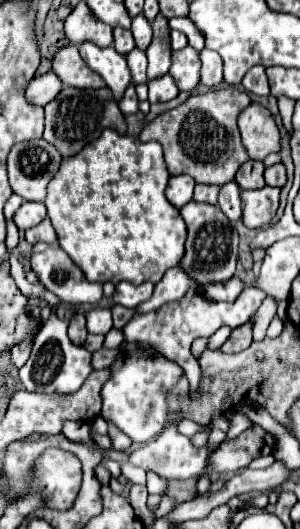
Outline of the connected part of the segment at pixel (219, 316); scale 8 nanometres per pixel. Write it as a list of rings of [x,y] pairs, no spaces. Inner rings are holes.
[[[193,288],[181,300],[163,304],[159,310],[149,312],[149,314],[137,314],[135,318],[131,318],[125,324],[123,334],[125,334],[125,340],[127,342],[147,344],[155,352],[159,352],[161,356],[165,356],[167,360],[177,362],[185,370],[185,376],[189,378],[191,392],[197,392],[197,388],[201,384],[201,368],[197,364],[197,358],[193,358],[193,354],[189,350],[191,348],[191,342],[197,336],[211,336],[221,326],[237,328],[237,326],[249,322],[249,318],[261,306],[261,302],[265,300],[265,296],[267,294],[263,290],[259,290],[259,288],[247,288],[247,290],[243,290],[243,294],[235,302],[229,304],[229,302],[211,302],[211,300],[207,300],[199,292],[199,288]]]

